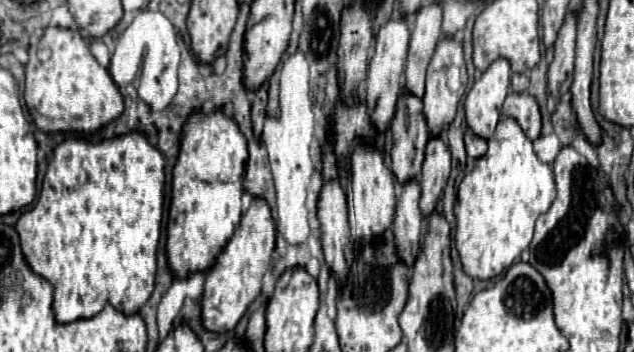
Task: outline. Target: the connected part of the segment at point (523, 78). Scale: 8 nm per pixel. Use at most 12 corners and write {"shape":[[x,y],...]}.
{"shape":[[512,73],[514,93],[528,89],[528,73]]}

